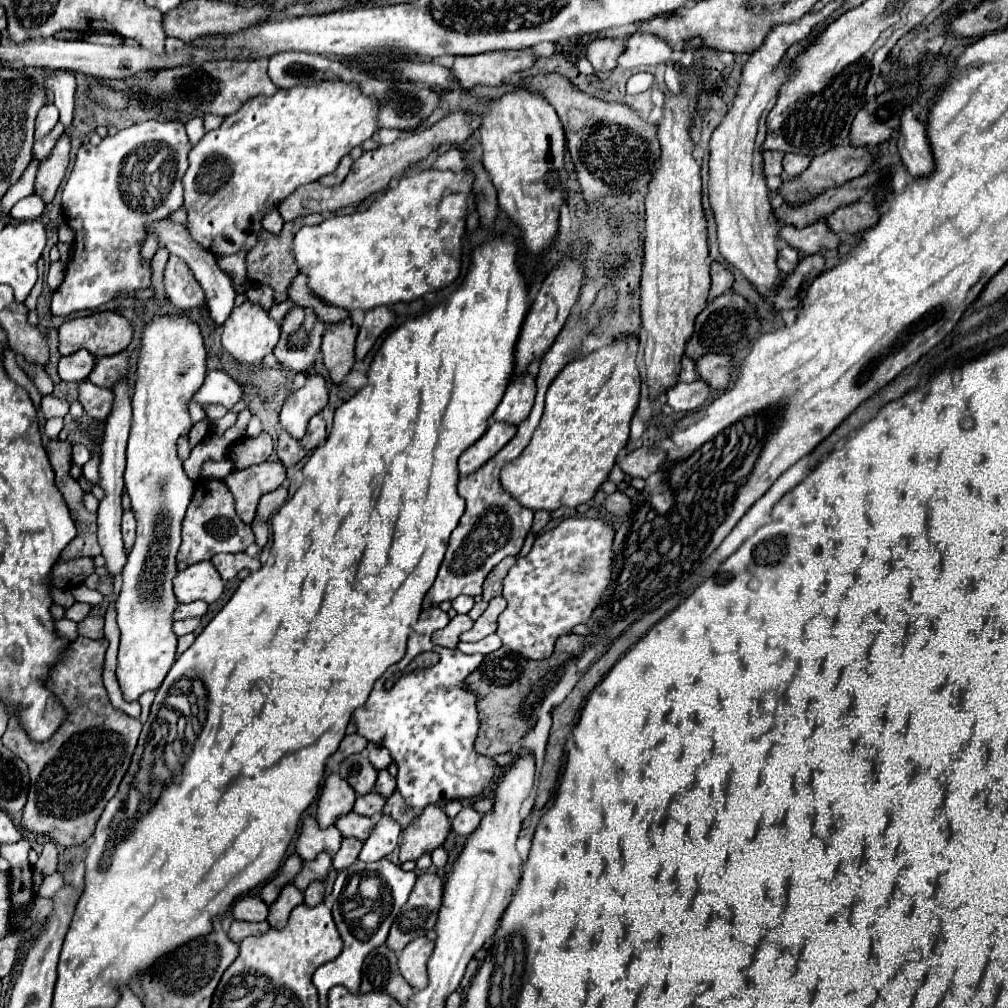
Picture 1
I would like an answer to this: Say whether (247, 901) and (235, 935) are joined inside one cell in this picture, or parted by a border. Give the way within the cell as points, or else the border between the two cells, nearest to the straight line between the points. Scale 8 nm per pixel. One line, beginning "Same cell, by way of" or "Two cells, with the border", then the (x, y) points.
Two cells, with the border (234, 919), (255, 923), (267, 921)

